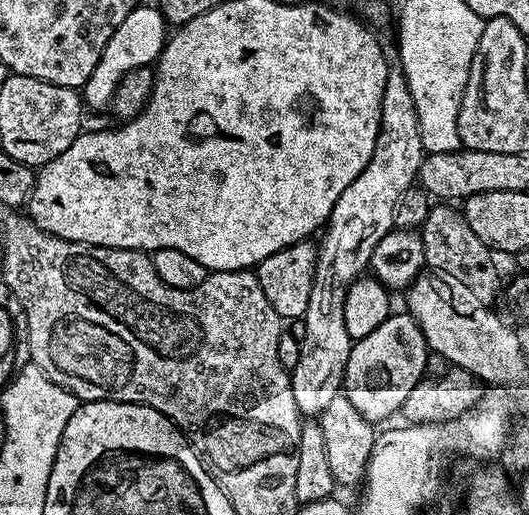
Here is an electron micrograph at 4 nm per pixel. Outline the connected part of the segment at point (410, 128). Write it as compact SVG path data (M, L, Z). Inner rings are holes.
M392 69L388 73L385 96L381 100L381 124L377 144L373 148L373 156L369 164L365 164L361 176L357 176L357 180L353 180L353 184L349 184L345 192L341 192L333 212L327 218L327 225L322 231L323 242L318 243L319 255L317 256L317 268L313 272L313 292L309 292L309 308L305 315L305 340L299 343L299 359L295 367L289 371L293 400L297 400L300 415L323 414L325 408L333 400L333 396L337 396L342 391L345 364L349 360L349 352L353 345L353 339L345 328L347 289L370 267L373 248L377 248L381 236L385 236L395 226L397 200L401 192L416 185L424 157L421 128L417 124L417 108L412 98L411 88L407 83L406 73L402 69Z

